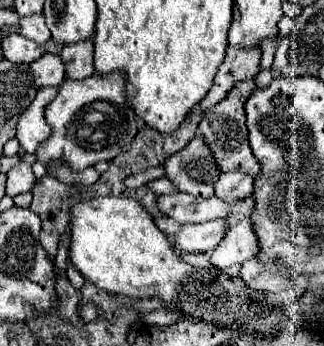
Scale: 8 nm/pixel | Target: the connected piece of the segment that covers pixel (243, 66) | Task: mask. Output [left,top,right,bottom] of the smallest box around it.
[201,46,261,112]

